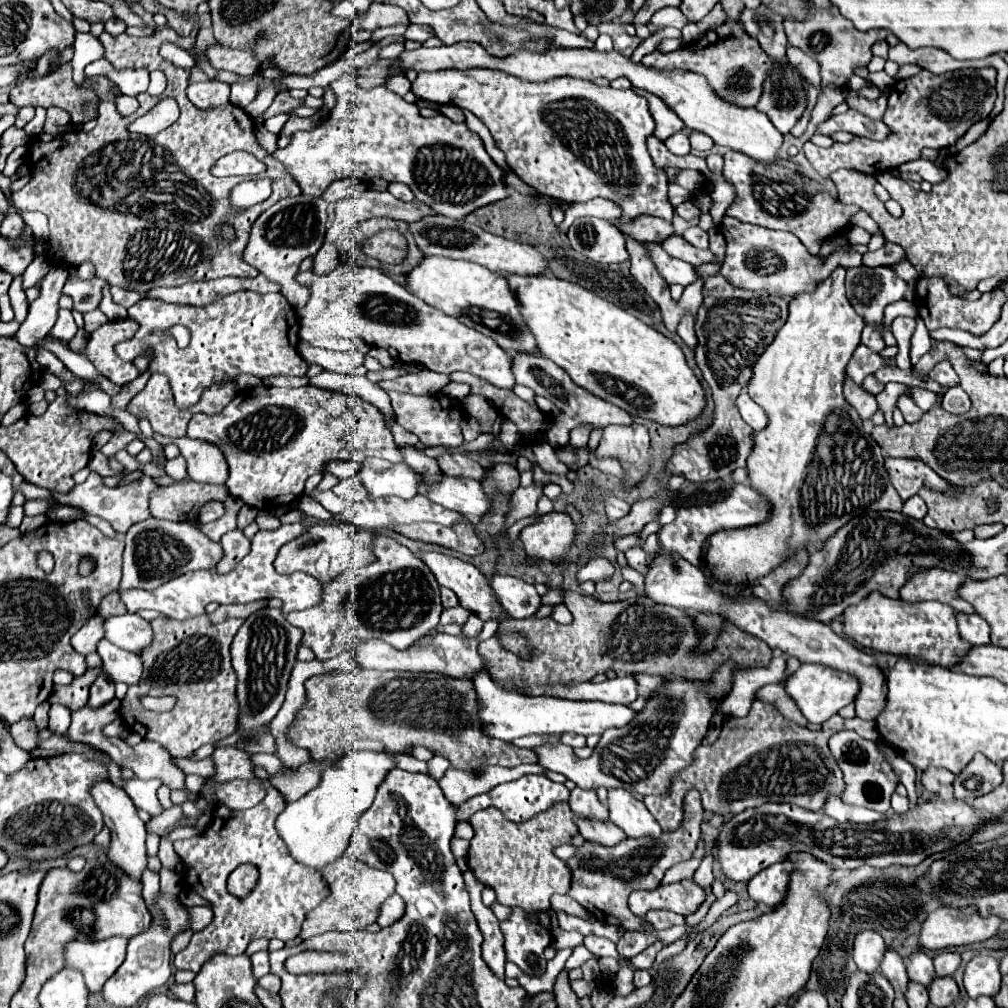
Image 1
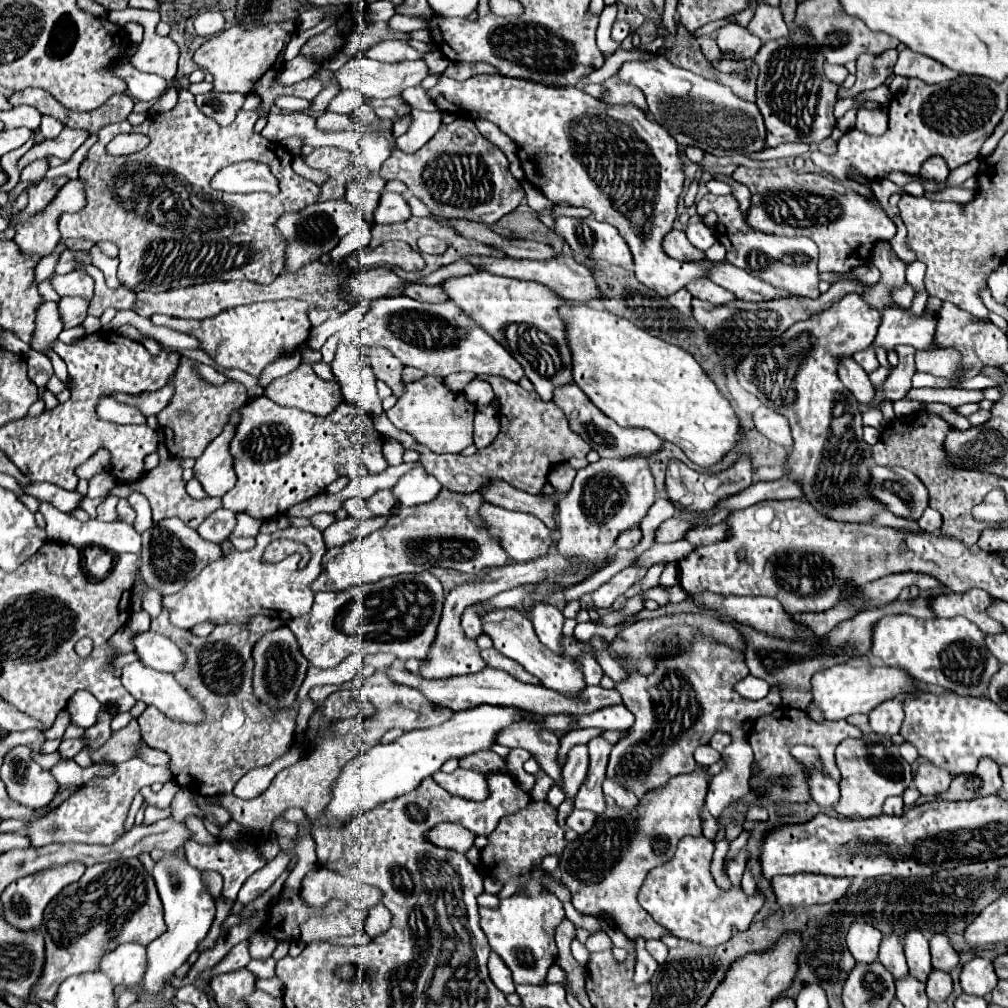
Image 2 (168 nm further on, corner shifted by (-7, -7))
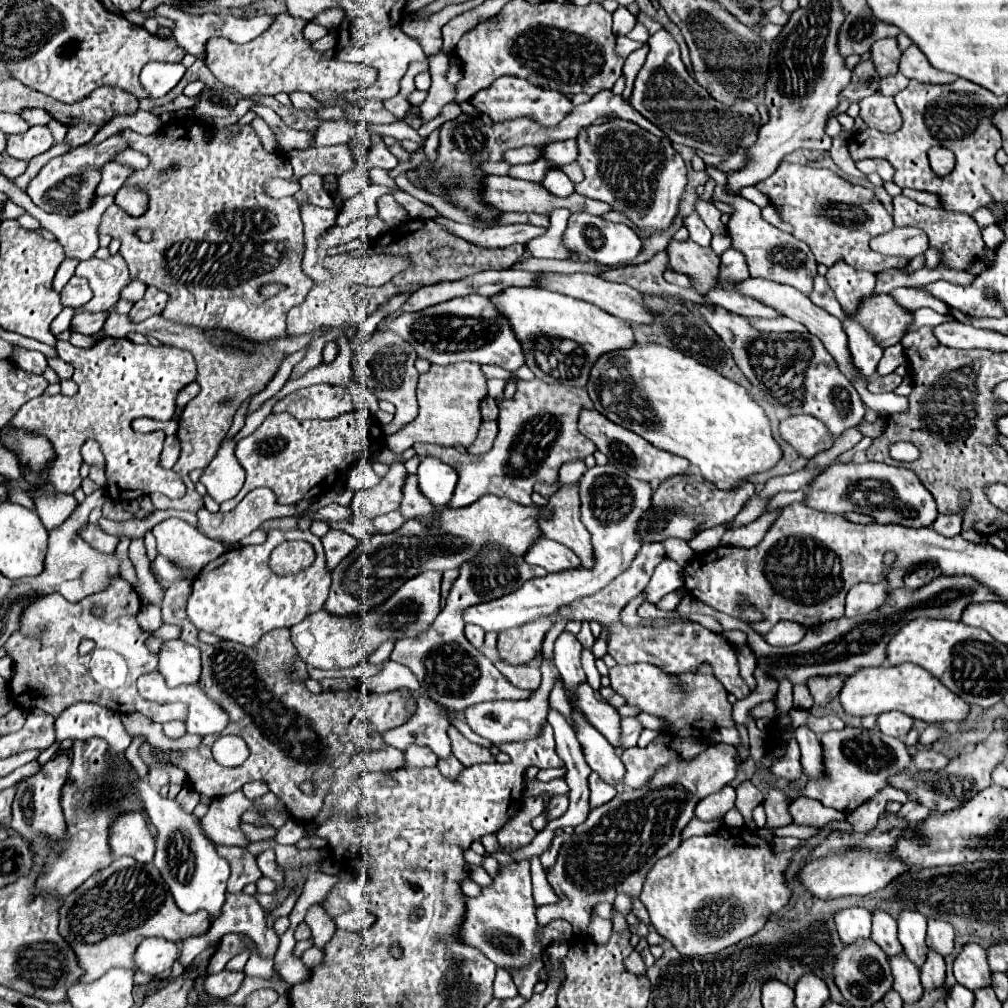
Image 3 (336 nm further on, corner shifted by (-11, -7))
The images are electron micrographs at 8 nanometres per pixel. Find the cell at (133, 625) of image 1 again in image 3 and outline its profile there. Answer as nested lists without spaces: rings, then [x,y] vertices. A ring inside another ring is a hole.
[[[179,638],[167,640],[159,650],[157,670],[163,674],[167,686],[197,684],[201,674],[201,652]]]

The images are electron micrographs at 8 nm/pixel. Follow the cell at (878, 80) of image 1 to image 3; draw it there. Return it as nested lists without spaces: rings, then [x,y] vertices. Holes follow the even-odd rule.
[[[883,38],[871,46],[871,62],[877,68],[879,78],[897,74],[899,58],[901,58],[901,50],[897,48],[895,38]]]

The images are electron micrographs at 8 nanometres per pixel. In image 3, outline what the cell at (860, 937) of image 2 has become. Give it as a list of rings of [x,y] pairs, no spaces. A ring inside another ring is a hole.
[[[845,908],[835,914],[837,932],[843,944],[853,944],[861,938],[871,938],[871,912],[865,908]]]

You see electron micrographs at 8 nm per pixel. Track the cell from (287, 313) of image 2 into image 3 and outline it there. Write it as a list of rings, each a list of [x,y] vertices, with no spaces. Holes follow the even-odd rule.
[[[185,122],[175,124],[175,130],[185,128],[185,136],[173,138],[169,134],[169,124],[163,126],[157,134],[141,136],[129,128],[121,130],[121,138],[129,140],[129,148],[145,154],[149,158],[149,166],[143,170],[135,170],[123,188],[141,188],[149,198],[149,208],[143,216],[135,218],[127,214],[117,204],[111,204],[99,224],[99,234],[109,234],[111,238],[121,240],[121,254],[129,266],[131,280],[141,280],[147,286],[157,286],[159,290],[169,294],[169,304],[163,310],[163,318],[195,328],[221,328],[235,334],[241,334],[247,340],[267,342],[279,338],[287,332],[287,312],[301,304],[309,290],[313,288],[313,280],[303,272],[301,260],[305,252],[303,242],[303,222],[301,222],[301,206],[303,204],[319,204],[333,206],[333,198],[327,190],[323,190],[323,182],[319,174],[307,174],[299,178],[299,192],[287,198],[271,198],[265,194],[263,184],[271,178],[293,178],[293,168],[283,152],[267,152],[253,132],[251,126],[243,126],[237,134],[223,138],[223,126],[207,126],[203,122]],[[149,228],[153,238],[149,242],[139,240],[137,230]],[[265,282],[281,282],[285,290],[273,296],[271,300],[263,300],[257,294],[257,288]]]

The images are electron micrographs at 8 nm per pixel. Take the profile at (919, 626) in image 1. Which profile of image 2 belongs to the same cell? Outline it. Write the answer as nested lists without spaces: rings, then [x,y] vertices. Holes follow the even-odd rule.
[[[907,614],[885,616],[873,628],[871,652],[887,666],[905,668],[919,682],[975,698],[987,694],[989,680],[1001,668],[1001,662],[985,646],[985,634],[967,618],[921,620]]]

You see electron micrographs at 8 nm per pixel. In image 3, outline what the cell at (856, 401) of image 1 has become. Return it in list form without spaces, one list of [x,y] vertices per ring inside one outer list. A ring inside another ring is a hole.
[[[747,278],[747,280],[743,280],[743,282],[737,282],[737,284],[733,286],[733,290],[737,290],[739,294],[757,298],[759,302],[765,302],[767,306],[773,306],[777,312],[781,312],[781,314],[785,314],[785,316],[789,316],[789,318],[801,322],[803,326],[807,326],[807,330],[809,330],[811,334],[815,334],[815,336],[823,342],[823,346],[827,348],[827,352],[835,358],[839,370],[841,370],[851,382],[855,382],[855,380],[861,378],[859,370],[853,366],[853,358],[849,358],[849,346],[847,346],[847,338],[845,338],[845,330],[843,330],[841,322],[839,322],[835,316],[831,316],[829,312],[825,312],[823,308],[815,306],[805,294],[801,294],[799,290],[793,290],[791,286],[785,286],[785,284],[779,284],[779,282],[761,280],[761,278]]]

